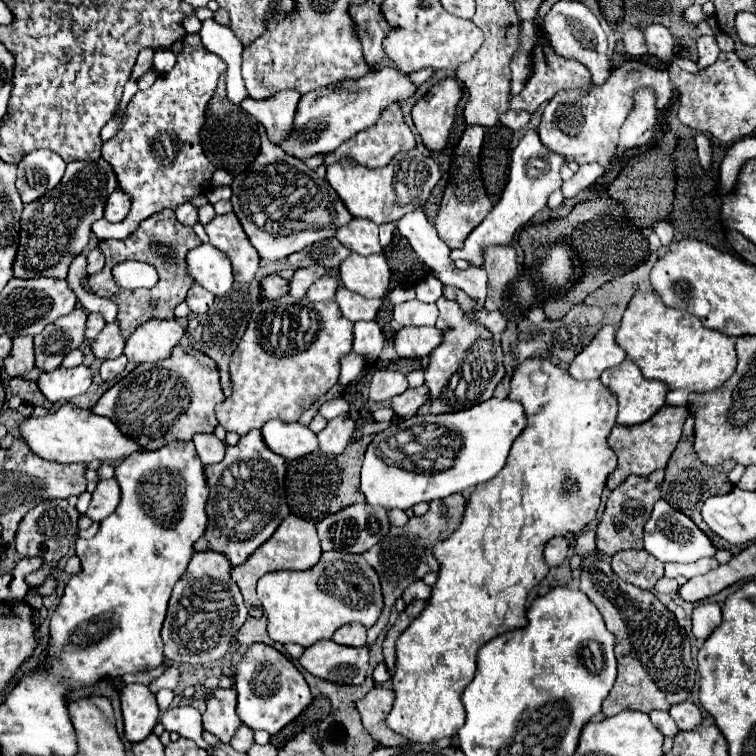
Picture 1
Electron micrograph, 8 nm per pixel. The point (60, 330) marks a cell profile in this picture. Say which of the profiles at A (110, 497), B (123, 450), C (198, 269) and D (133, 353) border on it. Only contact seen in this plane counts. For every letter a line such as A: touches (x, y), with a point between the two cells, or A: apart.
A: apart
B: apart
C: apart
D: apart

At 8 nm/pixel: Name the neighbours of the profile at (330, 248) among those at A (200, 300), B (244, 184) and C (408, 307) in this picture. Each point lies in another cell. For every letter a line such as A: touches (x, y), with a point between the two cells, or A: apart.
A: apart
B: touches (309, 245)
C: apart

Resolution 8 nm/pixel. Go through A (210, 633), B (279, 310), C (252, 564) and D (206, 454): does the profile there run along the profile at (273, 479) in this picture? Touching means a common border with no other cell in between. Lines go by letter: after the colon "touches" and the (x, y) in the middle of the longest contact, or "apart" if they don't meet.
A: touches (218, 552)
B: touches (249, 431)
C: touches (261, 544)
D: touches (218, 461)

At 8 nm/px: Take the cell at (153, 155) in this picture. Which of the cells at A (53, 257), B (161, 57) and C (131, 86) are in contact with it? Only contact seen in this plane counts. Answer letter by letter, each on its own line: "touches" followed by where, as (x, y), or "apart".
A: touches (111, 169)
B: touches (171, 68)
C: touches (130, 99)

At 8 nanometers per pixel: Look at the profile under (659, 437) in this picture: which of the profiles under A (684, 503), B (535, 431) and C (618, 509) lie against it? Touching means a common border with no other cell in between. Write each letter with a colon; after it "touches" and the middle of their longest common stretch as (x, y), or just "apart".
A: touches (673, 452)
B: touches (613, 451)
C: touches (637, 475)

